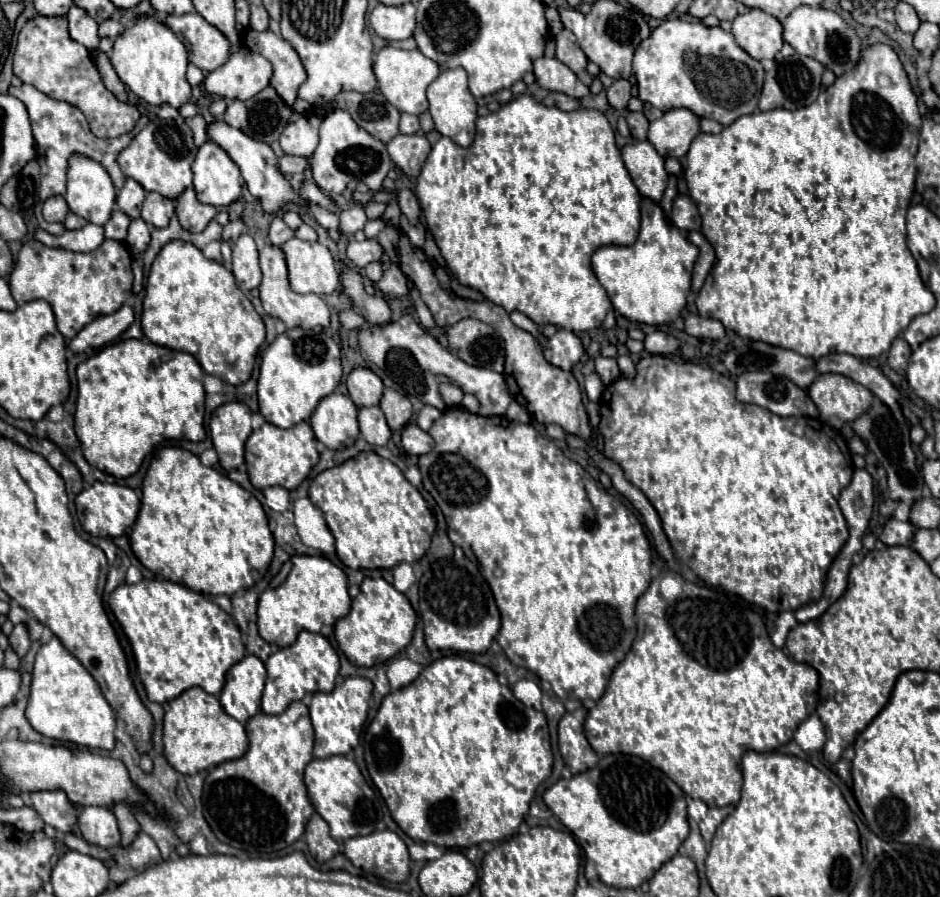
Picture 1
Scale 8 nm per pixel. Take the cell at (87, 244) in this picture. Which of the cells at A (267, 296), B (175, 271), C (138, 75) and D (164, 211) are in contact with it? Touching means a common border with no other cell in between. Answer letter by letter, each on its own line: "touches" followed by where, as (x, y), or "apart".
A: apart
B: apart
C: apart
D: apart

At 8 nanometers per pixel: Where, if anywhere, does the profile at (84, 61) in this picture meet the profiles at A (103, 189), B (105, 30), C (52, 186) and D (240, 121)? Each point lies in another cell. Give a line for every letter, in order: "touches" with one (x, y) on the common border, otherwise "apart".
A: apart
B: apart
C: touches (82, 112)
D: apart

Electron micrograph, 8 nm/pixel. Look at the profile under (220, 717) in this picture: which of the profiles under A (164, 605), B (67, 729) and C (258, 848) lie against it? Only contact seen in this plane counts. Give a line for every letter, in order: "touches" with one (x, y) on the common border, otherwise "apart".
A: touches (190, 688)
B: apart
C: touches (239, 756)

